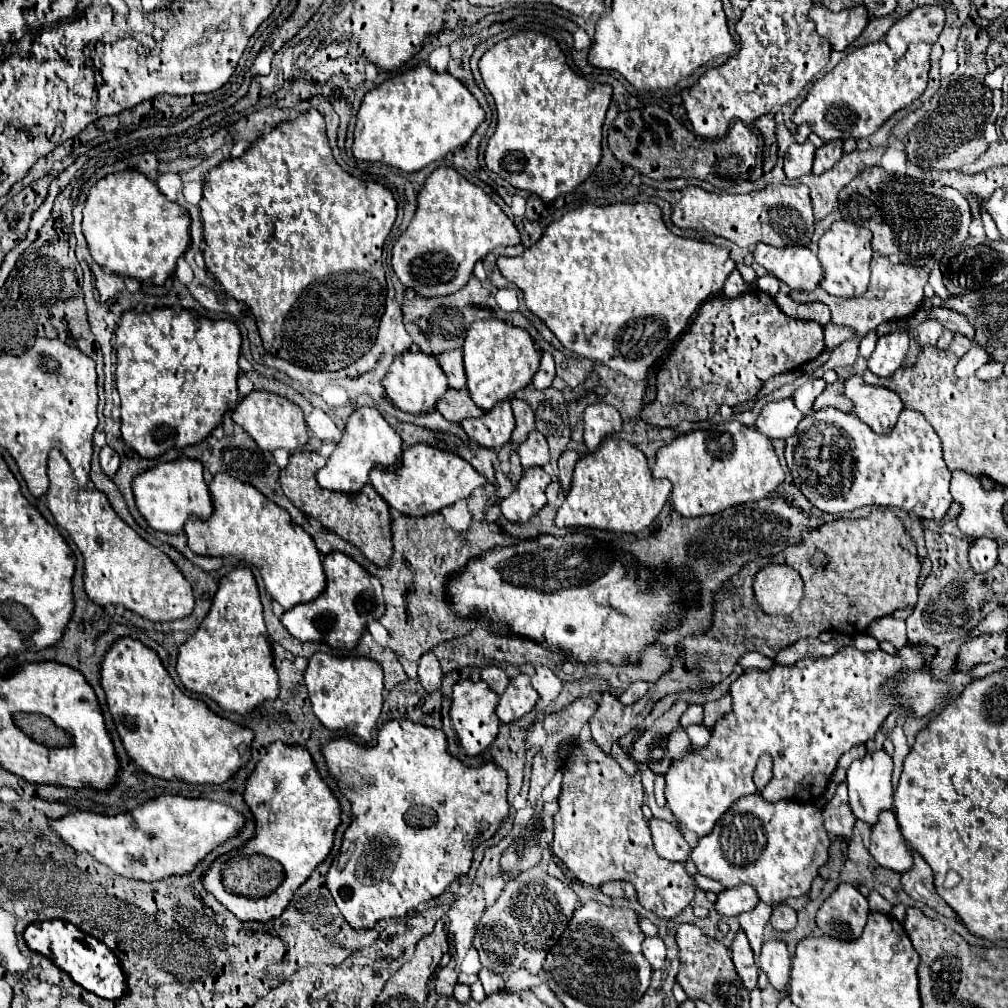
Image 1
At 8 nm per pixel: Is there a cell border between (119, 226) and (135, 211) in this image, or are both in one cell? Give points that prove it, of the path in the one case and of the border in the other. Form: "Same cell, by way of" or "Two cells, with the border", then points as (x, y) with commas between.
Same cell, by way of (136, 224)

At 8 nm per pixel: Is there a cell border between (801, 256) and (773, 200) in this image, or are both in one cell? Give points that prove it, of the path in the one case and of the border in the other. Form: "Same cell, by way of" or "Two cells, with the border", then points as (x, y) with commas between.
Two cells, with the border (751, 251), (752, 248), (755, 248), (755, 245), (758, 245), (759, 243), (766, 243), (767, 245), (772, 245), (773, 247), (778, 248), (808, 246)

